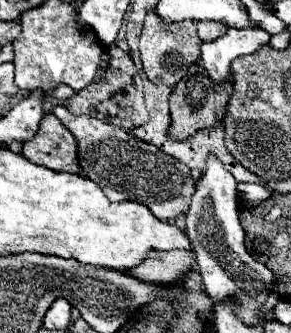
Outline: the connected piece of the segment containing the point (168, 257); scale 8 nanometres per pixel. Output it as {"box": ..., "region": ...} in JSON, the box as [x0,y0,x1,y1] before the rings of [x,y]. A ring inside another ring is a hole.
{"box":[126,250,196,284],"region":[[[150,250],[148,258],[134,266],[134,270],[126,270],[126,274],[146,284],[170,284],[184,276],[194,266],[194,262],[196,256],[188,250]]]}

